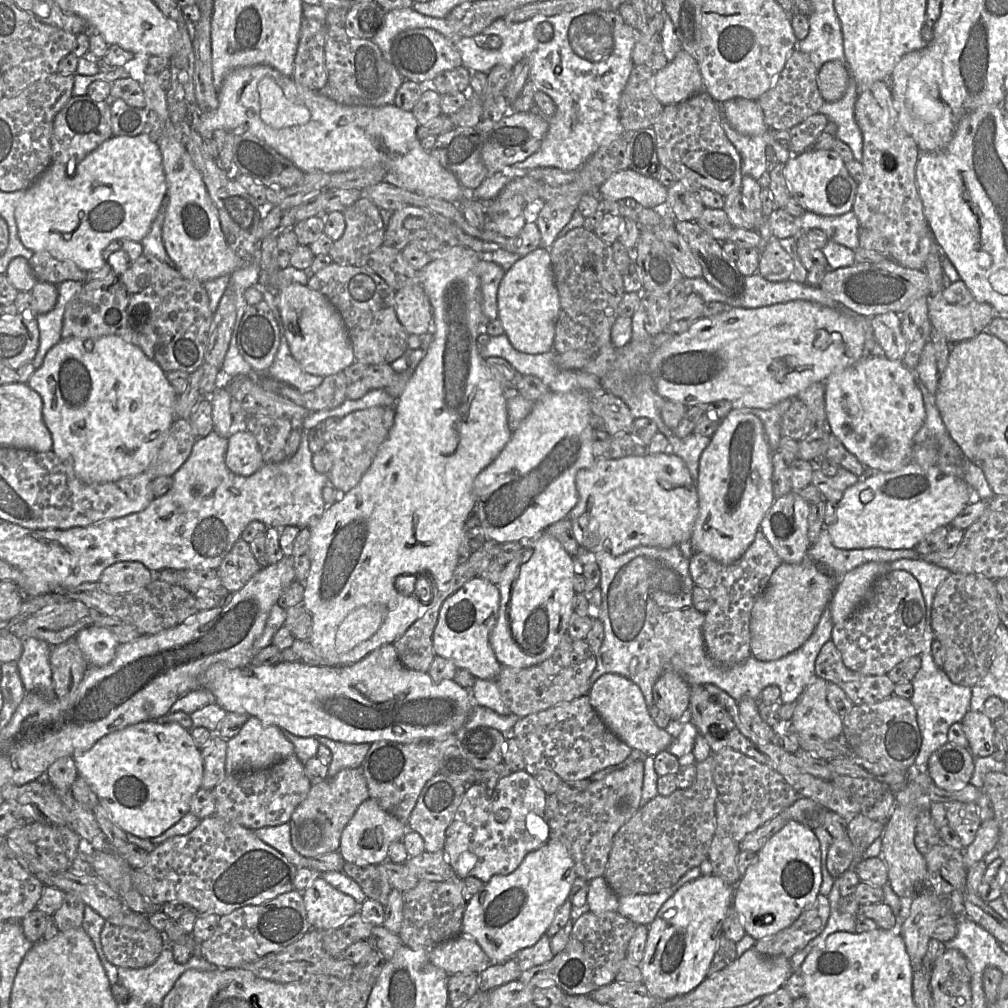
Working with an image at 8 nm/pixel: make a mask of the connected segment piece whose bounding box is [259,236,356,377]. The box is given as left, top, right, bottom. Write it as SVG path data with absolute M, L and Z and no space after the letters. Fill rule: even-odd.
M265 237L260 242L259 266L266 271L269 284L277 289L281 319L292 356L309 374L327 377L345 370L356 359L344 320L321 292L286 279L278 264L278 237Z

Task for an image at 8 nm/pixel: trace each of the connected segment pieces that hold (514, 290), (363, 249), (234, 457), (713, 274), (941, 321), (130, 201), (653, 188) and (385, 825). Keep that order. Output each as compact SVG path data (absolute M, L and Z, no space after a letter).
M538 247L505 272L497 292L497 305L504 334L516 350L527 354L553 350L560 300L548 249Z
M360 197L343 214L346 221L345 231L338 240L333 242L329 254L333 262L339 265L355 265L362 257L384 244L386 229L379 207L366 197Z
M247 430L234 431L228 438L225 464L234 474L250 476L264 465L255 436Z
M674 221L674 228L689 245L695 258L702 267L703 278L728 299L739 299L745 290L745 276L741 274L736 262L722 249L722 243L703 230L696 221Z
M962 279L946 283L942 291L928 297L928 316L935 328L949 344L956 344L974 338L986 331L996 316L995 309L986 303L978 302Z
M141 133L137 136L111 136L103 141L98 147L88 153L75 166L74 172L68 176L66 165L59 162L52 162L48 168L38 177L38 179L28 187L15 208L15 221L18 229L18 235L22 244L29 250L35 252L47 252L58 260L71 260L79 268L90 271L102 268L106 261L103 257L103 251L114 240L127 238L140 242L149 232L151 224L155 219L163 198L167 194L167 182L162 164L162 155L159 146L152 141L150 137Z
M631 169L613 174L599 188L601 199L620 201L633 198L642 208L662 209L668 188L656 178L645 177Z
M368 798L360 804L344 828L338 852L347 863L379 865L387 861L390 845L402 841L407 831L408 824L403 824L396 817L384 811L375 800Z

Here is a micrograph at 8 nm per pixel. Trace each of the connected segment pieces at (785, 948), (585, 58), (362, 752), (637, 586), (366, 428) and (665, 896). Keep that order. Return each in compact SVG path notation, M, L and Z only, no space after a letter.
M820 893L814 905L804 910L791 926L771 937L758 940L753 948L766 957L784 956L791 959L823 932L829 915L828 897Z
M412 7L387 11L381 28L371 38L388 62L387 85L379 96L370 99L371 106L394 104L397 90L405 78L392 64L392 44L398 34L416 28L434 29L452 41L461 54L462 66L469 71L489 74L496 65L514 68L516 63L527 59L530 63L528 79L555 103L556 111L548 118L548 132L539 150L522 162L489 174L472 191L474 198L482 202L492 201L506 184L516 177L526 175L526 170L532 168L576 171L601 147L625 137L626 132L619 119L619 102L635 67L632 52L636 43L636 30L624 22L617 10L577 8L552 16L535 15L522 22L498 18L481 33L499 36L502 45L498 49L482 48L475 42L475 37L465 37L454 32L444 18L420 14Z
M322 736L315 738L319 744L326 746L332 754L332 761L328 766L328 778L335 776L343 769L360 768L371 745L368 743L343 743Z
M678 545L670 548L639 546L628 552L614 556L607 551L593 553L599 565L601 578L599 588L602 602L599 619L604 626L604 639L596 655L596 668L590 677L590 688L597 679L606 673L624 676L641 690L647 707L653 705L653 686L666 671L681 675L689 685L712 684L723 690L736 702L743 697L759 701L760 694L767 686L780 689L781 704L797 702L804 689L816 677L815 660L822 646L831 640L833 623L829 606L823 611L811 636L795 651L774 661L758 661L752 655L744 661L724 666L714 662L706 652L702 635L704 614L696 610L692 602L695 586L690 572L689 559L685 558Z
M375 406L357 410L342 417L339 422L324 432L324 450L330 454L333 461L328 473L329 484L340 494L354 488L370 468L379 448L387 438L394 416L392 407Z
M677 885L655 894L619 897L617 912L637 925L649 926L656 918L663 904L677 891Z

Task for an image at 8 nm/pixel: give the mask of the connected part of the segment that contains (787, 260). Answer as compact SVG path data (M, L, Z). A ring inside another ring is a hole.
M772 237L760 255L758 273L771 282L781 282L790 279L793 271L793 257L776 237Z

